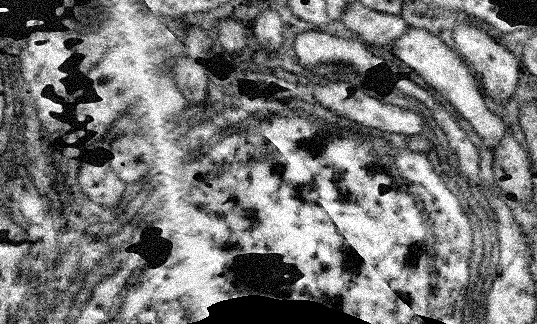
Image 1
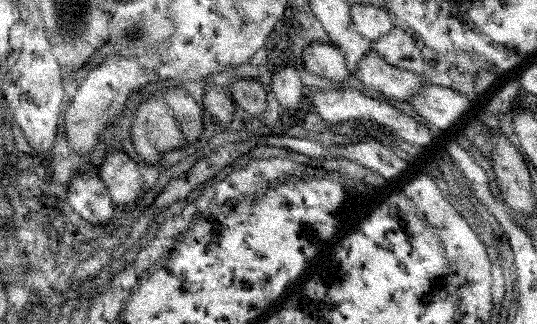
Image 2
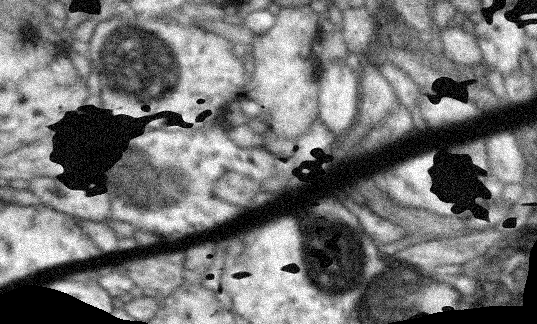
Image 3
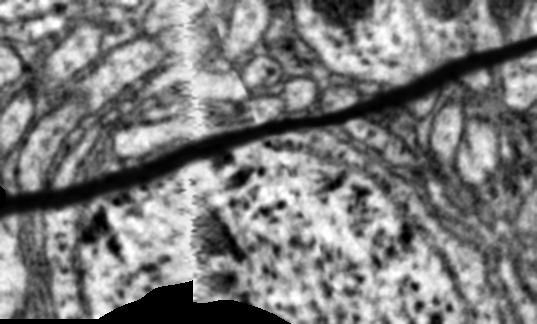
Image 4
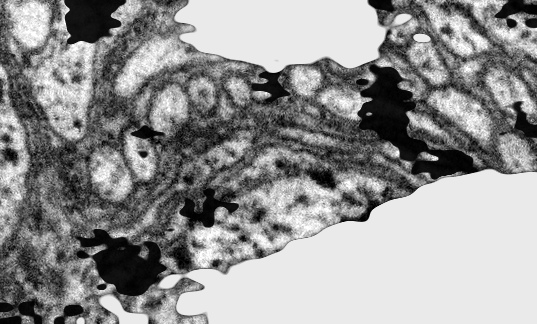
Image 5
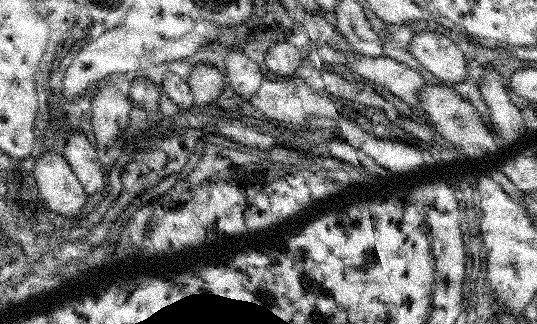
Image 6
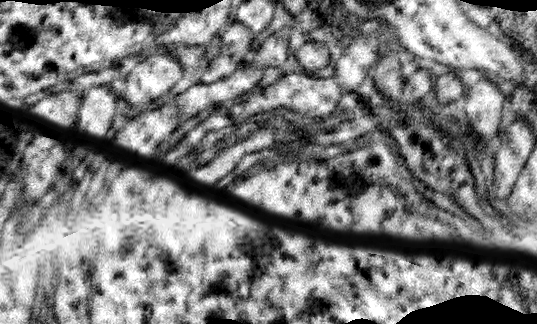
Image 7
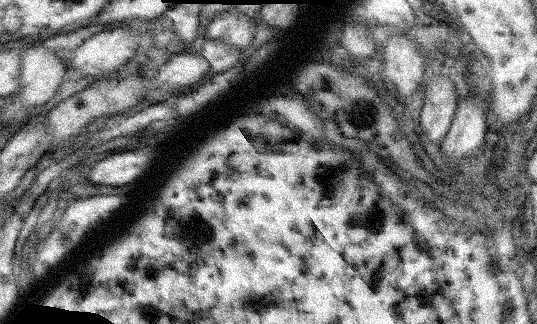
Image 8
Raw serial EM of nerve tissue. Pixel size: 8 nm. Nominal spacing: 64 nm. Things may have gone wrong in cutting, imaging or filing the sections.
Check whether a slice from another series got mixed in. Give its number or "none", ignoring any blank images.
3

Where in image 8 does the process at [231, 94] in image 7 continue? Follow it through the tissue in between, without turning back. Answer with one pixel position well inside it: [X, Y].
[180, 71]

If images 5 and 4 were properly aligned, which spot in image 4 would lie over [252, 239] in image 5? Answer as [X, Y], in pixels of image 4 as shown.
[337, 206]

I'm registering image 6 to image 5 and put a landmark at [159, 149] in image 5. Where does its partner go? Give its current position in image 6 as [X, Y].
[107, 163]

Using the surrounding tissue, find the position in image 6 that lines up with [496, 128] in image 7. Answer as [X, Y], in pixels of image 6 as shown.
[95, 127]

